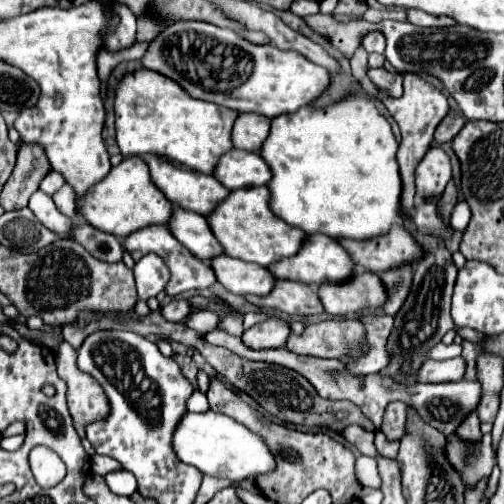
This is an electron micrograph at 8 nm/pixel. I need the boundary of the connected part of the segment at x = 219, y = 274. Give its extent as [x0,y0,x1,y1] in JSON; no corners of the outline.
[211,253,273,295]

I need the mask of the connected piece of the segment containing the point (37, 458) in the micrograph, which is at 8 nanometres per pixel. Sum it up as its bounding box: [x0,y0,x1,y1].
[29,447,67,487]

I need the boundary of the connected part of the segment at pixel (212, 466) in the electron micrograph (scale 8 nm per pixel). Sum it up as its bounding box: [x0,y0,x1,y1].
[173,411,273,481]

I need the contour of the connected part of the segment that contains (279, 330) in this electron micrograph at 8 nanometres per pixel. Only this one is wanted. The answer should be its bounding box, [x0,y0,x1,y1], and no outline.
[241,317,291,349]

